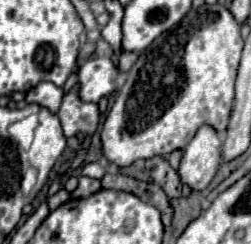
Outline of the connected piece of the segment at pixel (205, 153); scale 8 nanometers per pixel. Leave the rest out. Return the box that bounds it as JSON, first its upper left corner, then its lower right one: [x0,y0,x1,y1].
[178,125,222,191]

